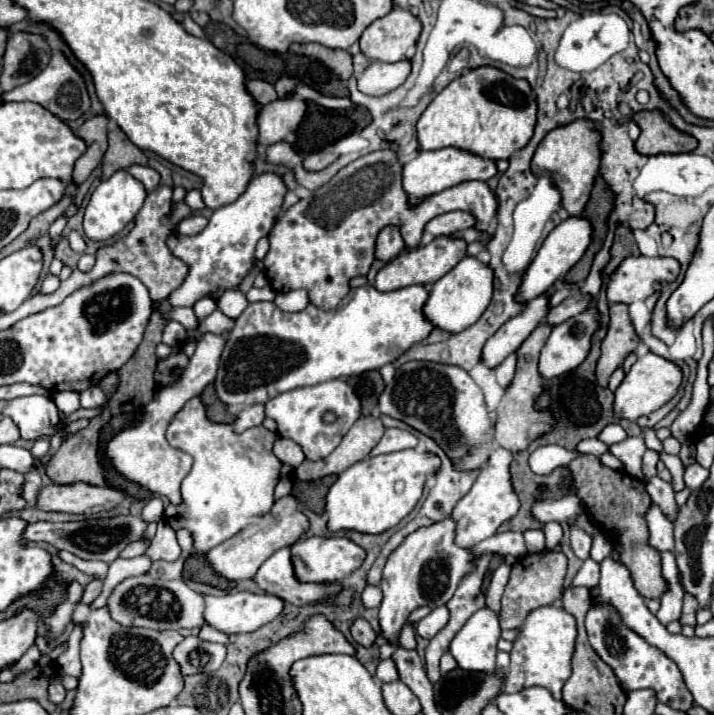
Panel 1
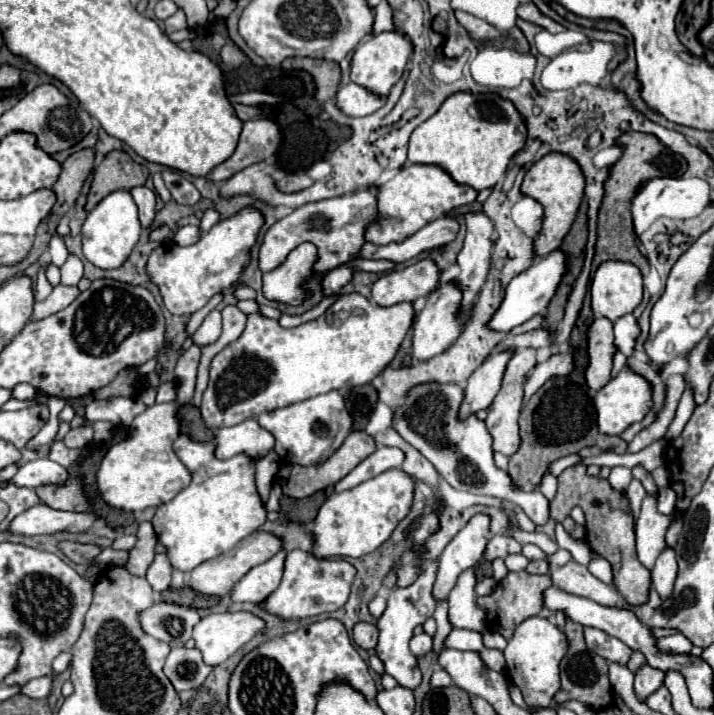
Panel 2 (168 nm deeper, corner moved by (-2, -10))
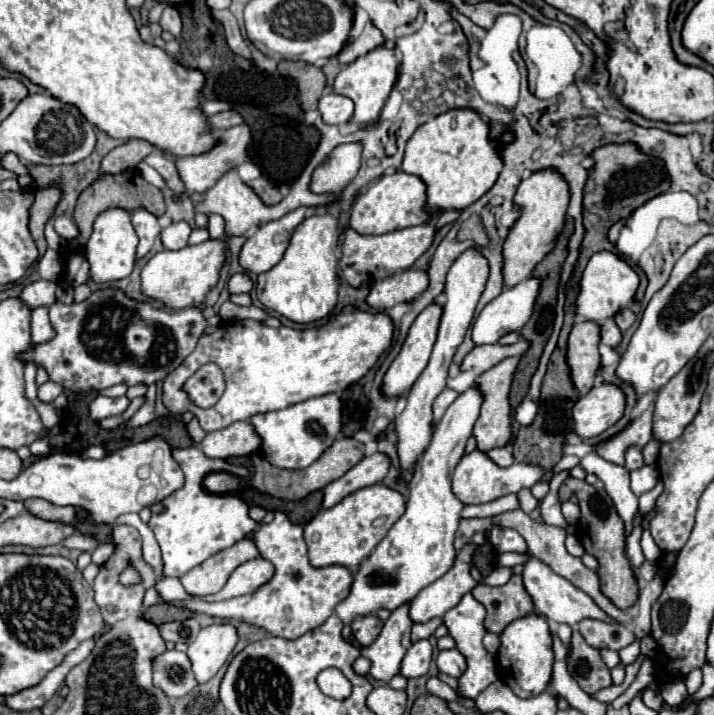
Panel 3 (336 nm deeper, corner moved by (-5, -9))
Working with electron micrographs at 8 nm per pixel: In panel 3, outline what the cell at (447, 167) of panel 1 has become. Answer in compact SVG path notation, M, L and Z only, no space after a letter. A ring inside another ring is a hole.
M398 169L392 175L380 177L374 185L368 187L364 195L352 205L350 227L362 235L384 235L390 231L406 229L410 225L424 225L426 223L426 185L418 175L404 173Z

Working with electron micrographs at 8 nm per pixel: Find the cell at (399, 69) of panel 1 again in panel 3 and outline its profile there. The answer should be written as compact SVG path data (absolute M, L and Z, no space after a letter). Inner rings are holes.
M328 91L320 97L318 109L326 123L344 125L350 121L350 115L354 115L354 101L346 99L344 95L334 95L332 91Z

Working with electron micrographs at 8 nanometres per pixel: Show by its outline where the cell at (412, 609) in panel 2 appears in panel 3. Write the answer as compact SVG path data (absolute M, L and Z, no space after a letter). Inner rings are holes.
M410 603L406 607L398 607L398 611L392 611L388 621L384 623L382 633L378 639L362 649L362 655L372 661L370 675L380 681L390 681L394 675L400 673L400 663L404 659L404 653L412 645L410 641Z

